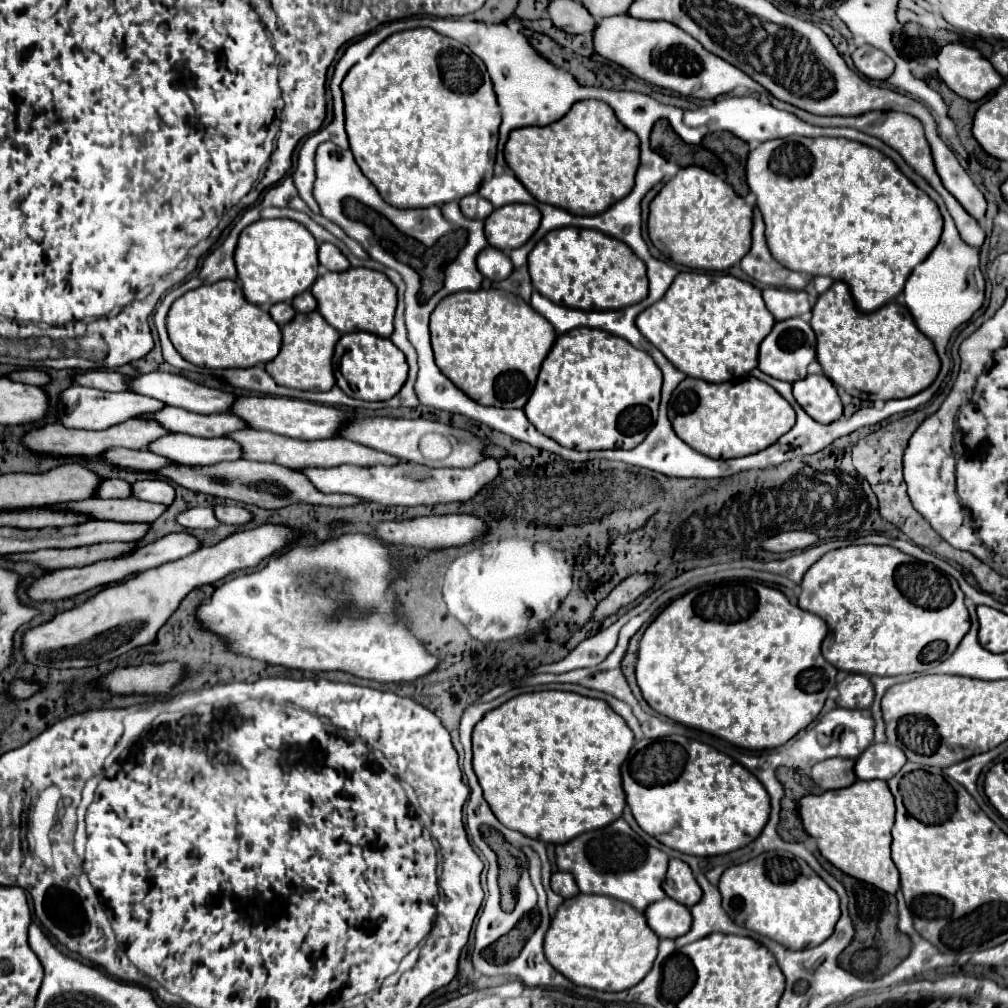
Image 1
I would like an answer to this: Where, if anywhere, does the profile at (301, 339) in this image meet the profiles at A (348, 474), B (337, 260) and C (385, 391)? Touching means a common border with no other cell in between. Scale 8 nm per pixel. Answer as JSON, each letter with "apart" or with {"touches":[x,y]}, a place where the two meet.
{"A":"apart","B":"apart","C":{"touches":[331,360]}}

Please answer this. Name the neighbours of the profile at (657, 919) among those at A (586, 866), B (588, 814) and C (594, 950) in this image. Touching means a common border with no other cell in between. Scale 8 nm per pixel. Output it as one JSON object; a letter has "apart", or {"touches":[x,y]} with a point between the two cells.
{"A":{"touches":[654,901]},"B":"apart","C":{"touches":[651,927]}}

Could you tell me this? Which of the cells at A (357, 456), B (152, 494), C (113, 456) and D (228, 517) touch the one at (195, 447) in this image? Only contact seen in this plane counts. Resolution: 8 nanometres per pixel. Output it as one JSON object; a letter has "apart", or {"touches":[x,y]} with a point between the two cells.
{"A":{"touches":[236,442]},"B":"apart","C":{"touches":[160,455]},"D":"apart"}

